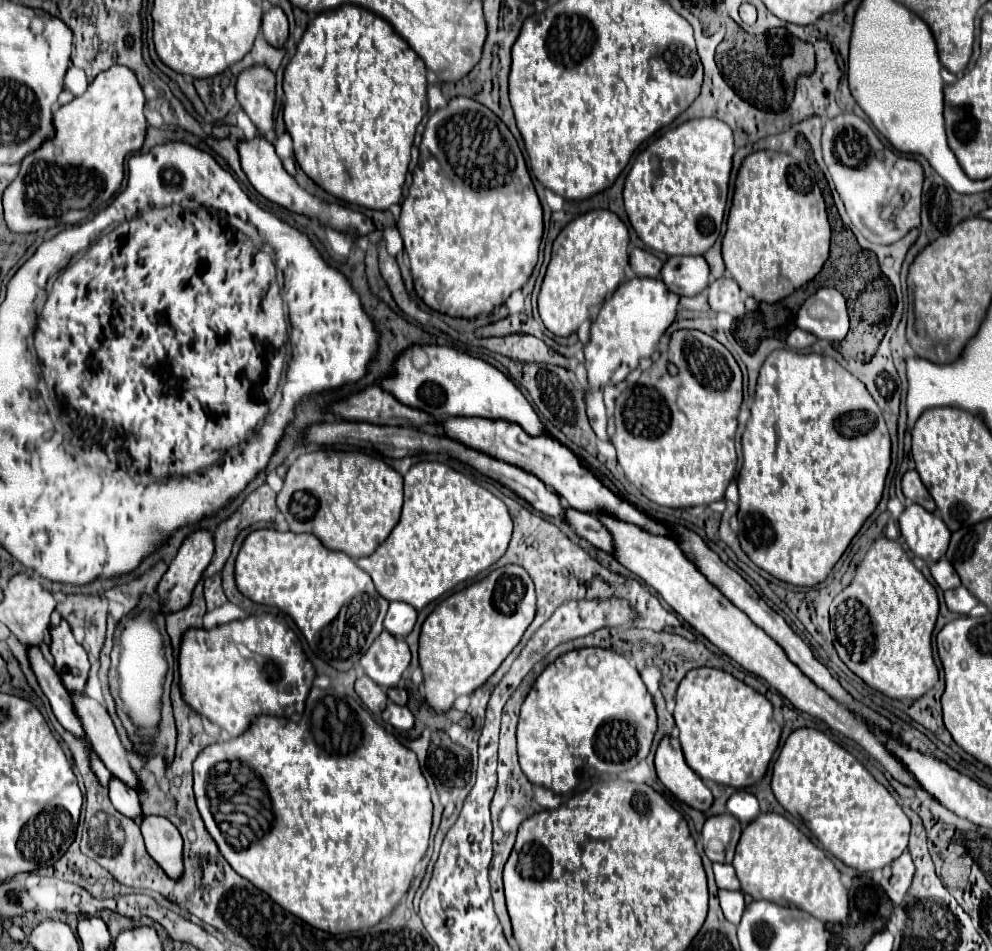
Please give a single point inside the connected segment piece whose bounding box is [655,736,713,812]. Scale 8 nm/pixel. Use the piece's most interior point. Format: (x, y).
(672, 770)

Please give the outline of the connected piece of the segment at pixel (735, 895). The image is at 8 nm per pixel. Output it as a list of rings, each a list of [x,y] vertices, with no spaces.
[[[719,890],[719,900],[721,900],[721,908],[723,908],[725,918],[733,924],[739,924],[741,914],[745,910],[743,894],[741,892],[731,892],[731,890]]]

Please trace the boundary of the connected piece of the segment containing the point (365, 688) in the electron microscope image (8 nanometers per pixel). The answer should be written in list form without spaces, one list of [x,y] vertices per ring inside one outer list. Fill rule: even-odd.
[[[361,676],[355,682],[355,692],[359,694],[359,698],[363,700],[363,704],[373,712],[373,714],[381,714],[387,706],[387,694],[381,686],[377,686],[373,680],[369,680],[367,676]]]

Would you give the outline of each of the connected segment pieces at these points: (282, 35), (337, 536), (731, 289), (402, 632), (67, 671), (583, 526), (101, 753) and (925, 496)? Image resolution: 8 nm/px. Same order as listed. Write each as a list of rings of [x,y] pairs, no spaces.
[[[273,6],[267,14],[263,14],[263,36],[273,48],[281,48],[289,36],[287,16],[281,8]]]
[[[317,450],[299,456],[287,470],[283,490],[277,494],[277,508],[285,516],[291,532],[309,532],[329,550],[341,550],[353,560],[369,556],[395,528],[403,506],[403,476],[387,466],[379,456],[365,452]]]
[[[731,278],[713,280],[707,292],[709,292],[709,306],[713,312],[729,312],[735,318],[743,314],[745,306],[743,306],[741,290],[735,280]]]
[[[391,602],[389,612],[385,616],[385,628],[397,636],[405,638],[417,622],[417,610],[405,602]]]
[[[65,620],[59,626],[51,626],[49,650],[55,660],[55,670],[61,676],[69,692],[83,692],[89,672],[89,660],[83,646],[73,638]]]
[[[565,504],[563,518],[565,518],[565,522],[567,522],[579,536],[583,536],[583,538],[585,538],[587,542],[591,542],[595,548],[605,550],[605,552],[611,552],[611,534],[605,532],[605,526],[603,526],[593,514],[587,514],[587,512],[569,508],[569,506]]]
[[[69,694],[69,696],[73,702],[73,712],[81,720],[81,726],[85,728],[85,736],[89,738],[93,752],[97,752],[101,762],[115,778],[119,778],[123,784],[139,792],[141,780],[129,764],[127,752],[115,732],[115,726],[105,706],[101,706],[87,694]]]
[[[917,470],[905,472],[905,476],[903,476],[903,480],[901,480],[901,490],[903,490],[905,498],[913,500],[915,504],[923,506],[923,508],[929,510],[929,512],[935,512],[935,508],[937,508],[937,506],[935,506],[935,500],[933,500],[931,494],[927,492],[927,488],[925,488],[925,484],[921,482]]]

